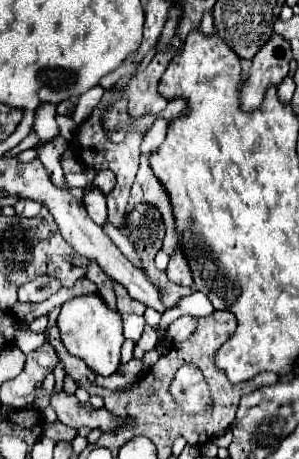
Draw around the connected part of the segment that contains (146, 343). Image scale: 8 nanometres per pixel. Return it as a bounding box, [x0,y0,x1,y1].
[134,324,156,359]

